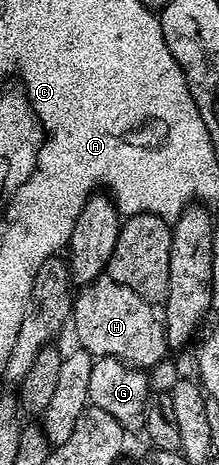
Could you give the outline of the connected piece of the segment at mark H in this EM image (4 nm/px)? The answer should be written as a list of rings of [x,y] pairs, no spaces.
[[[108,275],[96,277],[91,284],[80,286],[79,292],[73,297],[73,312],[71,314],[71,329],[77,336],[76,344],[91,354],[98,357],[114,357],[126,361],[134,369],[149,371],[153,365],[167,357],[164,324],[153,314],[154,306],[148,301],[139,299],[131,287],[123,287],[123,283],[115,283]]]

